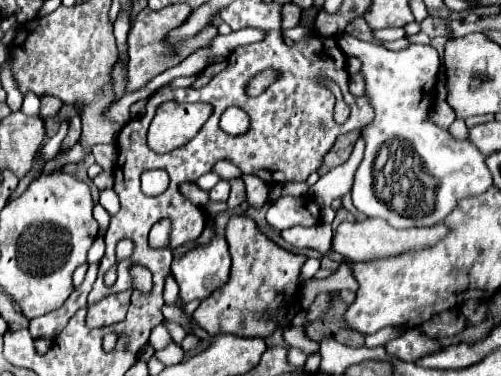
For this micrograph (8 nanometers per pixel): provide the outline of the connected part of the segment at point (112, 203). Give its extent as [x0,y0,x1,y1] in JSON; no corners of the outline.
[99,188,119,216]

